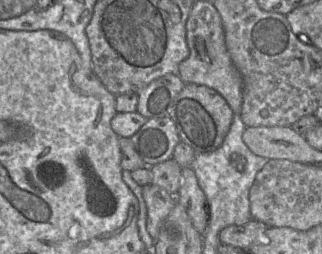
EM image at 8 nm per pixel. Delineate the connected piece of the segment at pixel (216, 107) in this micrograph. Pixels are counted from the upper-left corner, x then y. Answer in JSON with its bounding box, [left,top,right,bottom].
[168,83,234,154]

